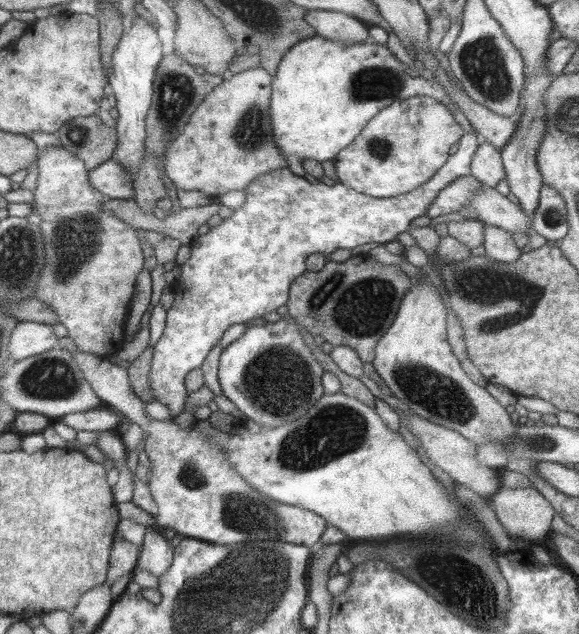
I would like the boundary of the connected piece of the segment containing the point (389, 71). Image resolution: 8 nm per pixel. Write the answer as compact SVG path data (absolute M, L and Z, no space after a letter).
M322 35L308 37L304 41L298 41L290 51L284 54L278 71L273 76L269 110L272 116L275 144L285 157L294 156L300 161L315 159L321 163L334 160L338 152L348 147L377 113L391 103L398 102L399 99L408 99L416 95L430 96L446 104L465 132L474 130L469 119L466 119L457 106L454 107L451 97L437 79L430 82L421 76L410 76L387 45L370 43L369 39L362 43L348 45L348 43L326 39Z

